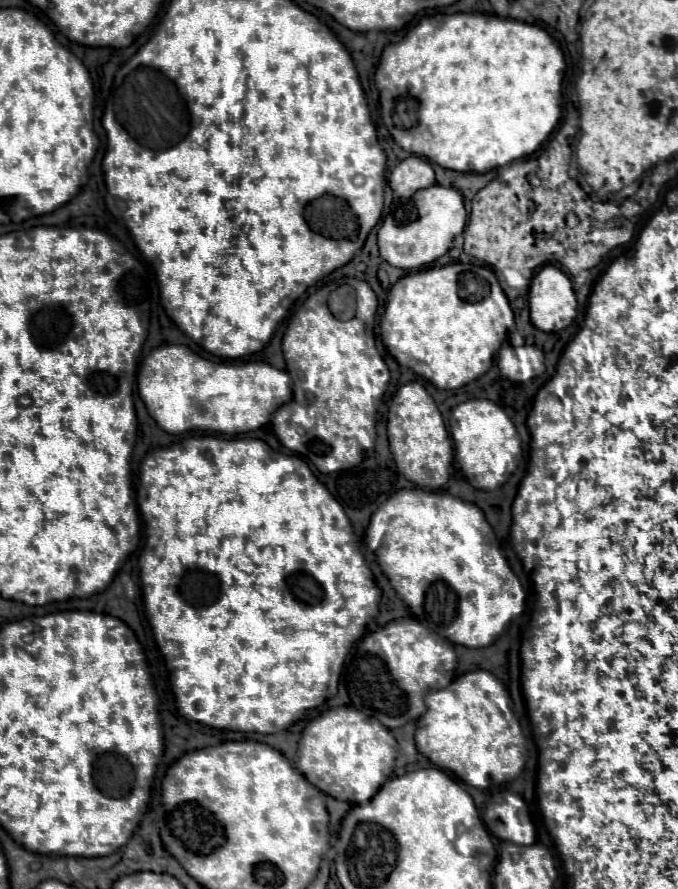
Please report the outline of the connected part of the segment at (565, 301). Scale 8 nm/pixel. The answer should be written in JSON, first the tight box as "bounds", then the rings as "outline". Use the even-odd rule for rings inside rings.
{"bounds":[530,264,576,332],"outline":[[[546,264],[530,282],[530,318],[544,332],[558,332],[576,316],[576,296],[570,278],[556,266]]]}

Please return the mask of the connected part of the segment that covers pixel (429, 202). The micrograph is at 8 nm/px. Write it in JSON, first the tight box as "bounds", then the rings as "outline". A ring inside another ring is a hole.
{"bounds":[378,184,466,270],"outline":[[[432,184],[424,190],[418,190],[412,198],[398,198],[392,202],[390,212],[384,216],[382,226],[378,230],[378,248],[380,256],[404,270],[418,270],[444,256],[454,238],[466,226],[466,210],[462,194],[456,188],[444,188],[440,184]]]}

